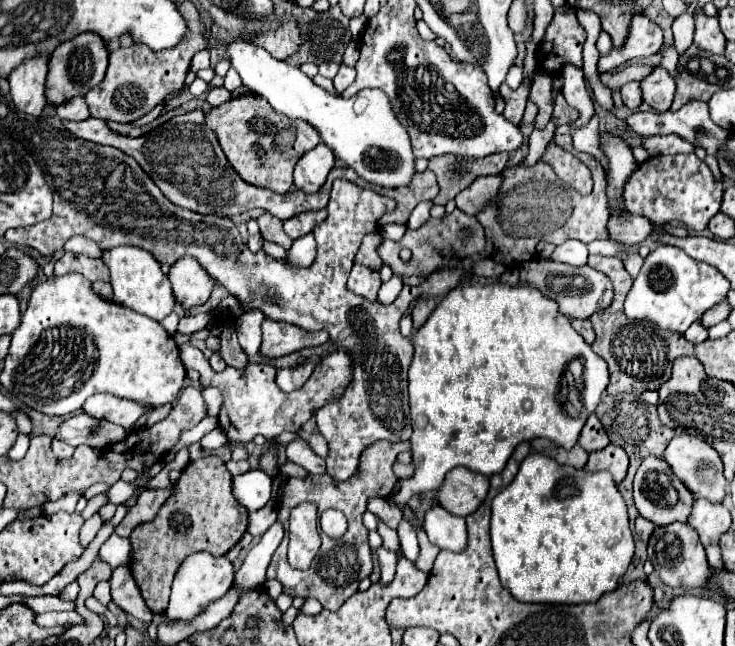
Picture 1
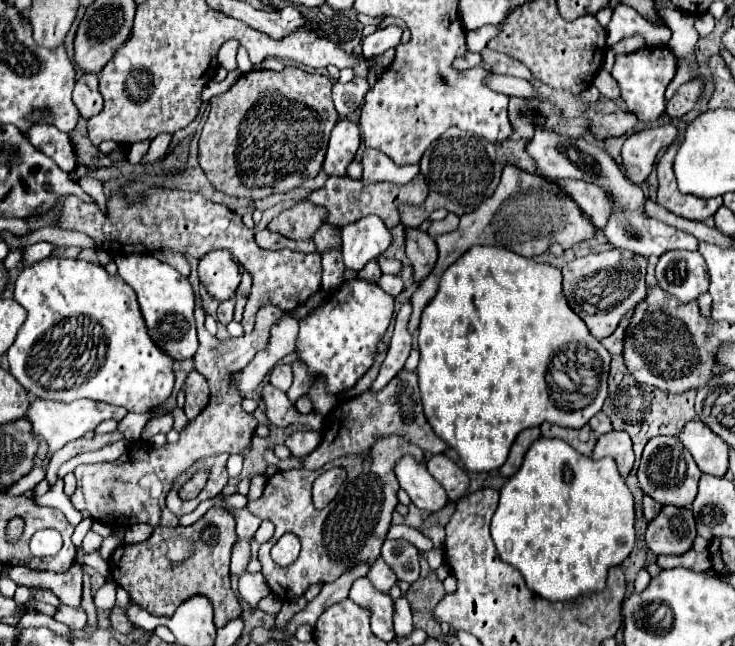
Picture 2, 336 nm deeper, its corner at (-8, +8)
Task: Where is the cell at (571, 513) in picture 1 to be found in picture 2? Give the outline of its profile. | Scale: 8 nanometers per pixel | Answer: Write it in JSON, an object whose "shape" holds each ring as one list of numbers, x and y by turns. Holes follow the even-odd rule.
{"shape":[[539,438,531,444,531,448,525,454,525,460,519,468,519,472,515,476,511,476,505,486,501,488,501,498,499,498,499,506,493,514,491,520,491,538,495,542,497,554,503,562,513,564,525,578,529,590,533,590,537,596,551,600,551,602,569,602,569,600,577,600,581,596,591,596,593,592,601,592,601,588,605,588,607,584,607,572,611,566,619,566,633,550,635,546,635,512,633,512,633,496,629,492,629,488,625,486,625,480,619,476,617,466,613,464,613,458,603,458,599,462,581,456,579,452,575,452,569,444,565,444,559,438]]}

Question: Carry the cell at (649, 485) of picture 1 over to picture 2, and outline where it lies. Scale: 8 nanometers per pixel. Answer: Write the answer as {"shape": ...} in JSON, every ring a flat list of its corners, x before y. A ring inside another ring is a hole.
{"shape":[[655,436,647,442,643,450,643,458,639,464,639,486,641,490,657,500,659,504,671,504,671,506,687,506,691,508,695,496,697,496,697,484,701,478,701,470,697,468,693,456,689,450,679,442,679,438,669,436]]}

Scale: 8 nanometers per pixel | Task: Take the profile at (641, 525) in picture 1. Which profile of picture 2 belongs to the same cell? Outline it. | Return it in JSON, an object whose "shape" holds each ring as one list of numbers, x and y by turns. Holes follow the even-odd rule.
{"shape":[[645,496,643,498,643,514,645,514,645,518,647,520,653,520,659,512,661,512,661,504,657,504,653,498]]}

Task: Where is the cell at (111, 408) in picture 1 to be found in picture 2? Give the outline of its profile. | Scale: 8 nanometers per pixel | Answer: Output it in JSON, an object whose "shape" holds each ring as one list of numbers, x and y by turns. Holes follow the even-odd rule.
{"shape":[[37,398,31,408,27,410,27,416,33,424,33,432,35,434,41,434,47,442,49,447,47,457,42,461,42,468,46,469,49,465,53,452,57,452,65,442,69,440,75,440,75,438,81,438,83,434,95,430,95,426,107,418,113,418,113,420,123,420,127,414,125,408,121,406,113,406,113,404,105,404,105,402,97,402,97,400,75,400,71,404,65,404,65,402,55,402,55,400,41,400]]}

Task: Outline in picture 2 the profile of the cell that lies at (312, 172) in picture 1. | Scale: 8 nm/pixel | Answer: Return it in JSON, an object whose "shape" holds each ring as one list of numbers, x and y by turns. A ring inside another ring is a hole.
{"shape":[[339,120,331,132,327,156,323,162,323,170,329,176,345,176,347,166,353,162,353,156,359,148,359,126,349,120]]}

